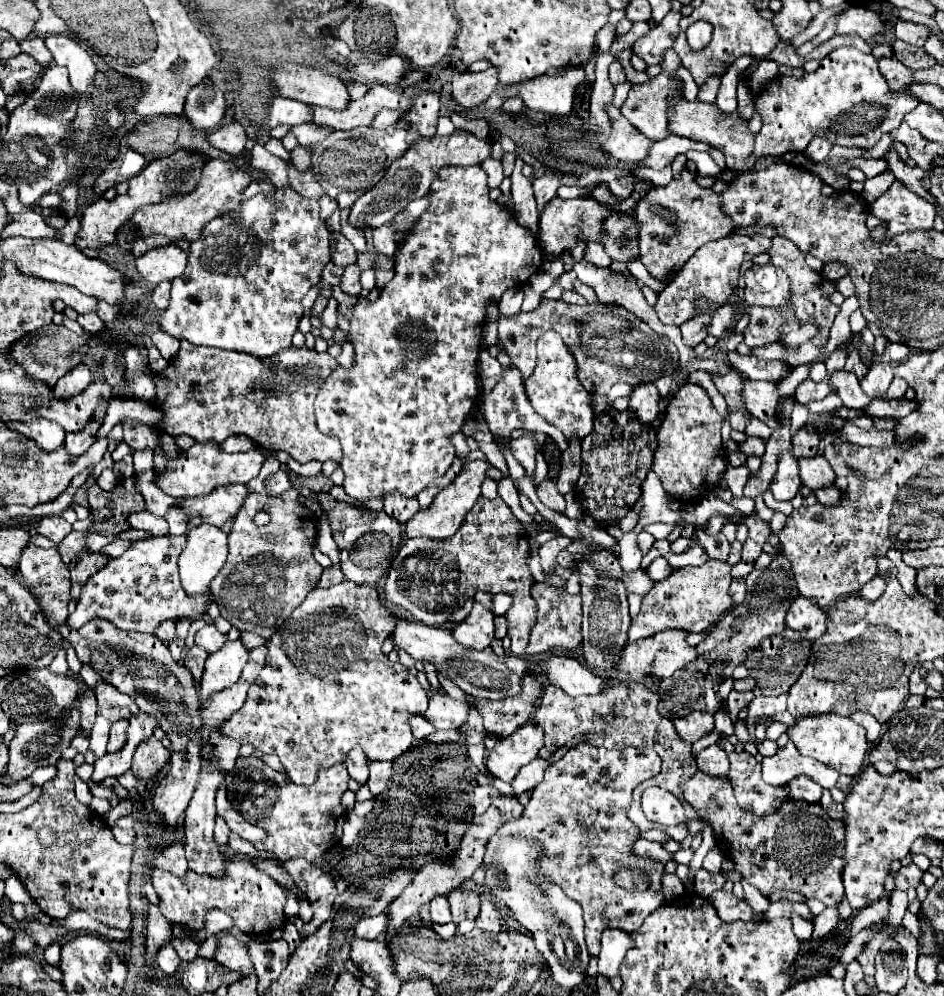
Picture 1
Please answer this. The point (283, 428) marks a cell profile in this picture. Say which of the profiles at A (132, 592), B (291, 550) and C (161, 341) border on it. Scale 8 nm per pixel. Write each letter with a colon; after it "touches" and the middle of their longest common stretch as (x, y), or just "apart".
A: apart
B: apart
C: touches (175, 352)

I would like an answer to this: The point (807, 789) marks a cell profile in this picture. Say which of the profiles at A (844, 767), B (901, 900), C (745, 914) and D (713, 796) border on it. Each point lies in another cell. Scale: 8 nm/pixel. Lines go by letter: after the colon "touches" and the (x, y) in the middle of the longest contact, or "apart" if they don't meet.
A: apart
B: apart
C: apart
D: touches (804, 801)

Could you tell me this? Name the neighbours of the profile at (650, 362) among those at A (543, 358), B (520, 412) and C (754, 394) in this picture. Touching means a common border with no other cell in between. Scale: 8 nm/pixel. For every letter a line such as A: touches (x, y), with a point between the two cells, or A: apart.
A: touches (568, 350)
B: touches (519, 371)
C: apart

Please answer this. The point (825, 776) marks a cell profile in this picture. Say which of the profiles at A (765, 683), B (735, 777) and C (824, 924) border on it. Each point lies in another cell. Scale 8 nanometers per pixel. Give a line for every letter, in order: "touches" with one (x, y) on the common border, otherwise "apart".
A: apart
B: touches (767, 782)
C: apart

